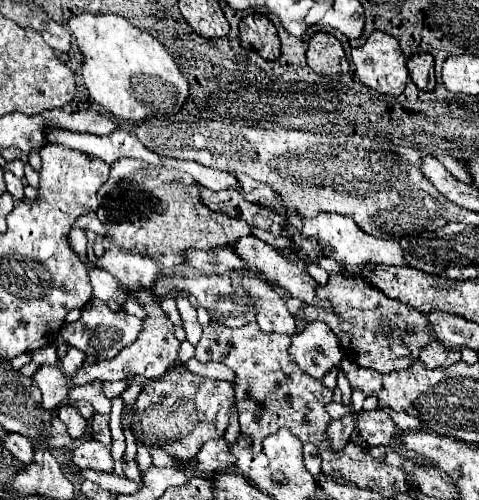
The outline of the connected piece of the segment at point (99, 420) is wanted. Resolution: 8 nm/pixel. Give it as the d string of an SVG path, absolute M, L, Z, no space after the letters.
M93 414L91 418L91 432L95 436L95 440L103 442L105 446L111 446L111 434L109 434L109 416L103 414Z

